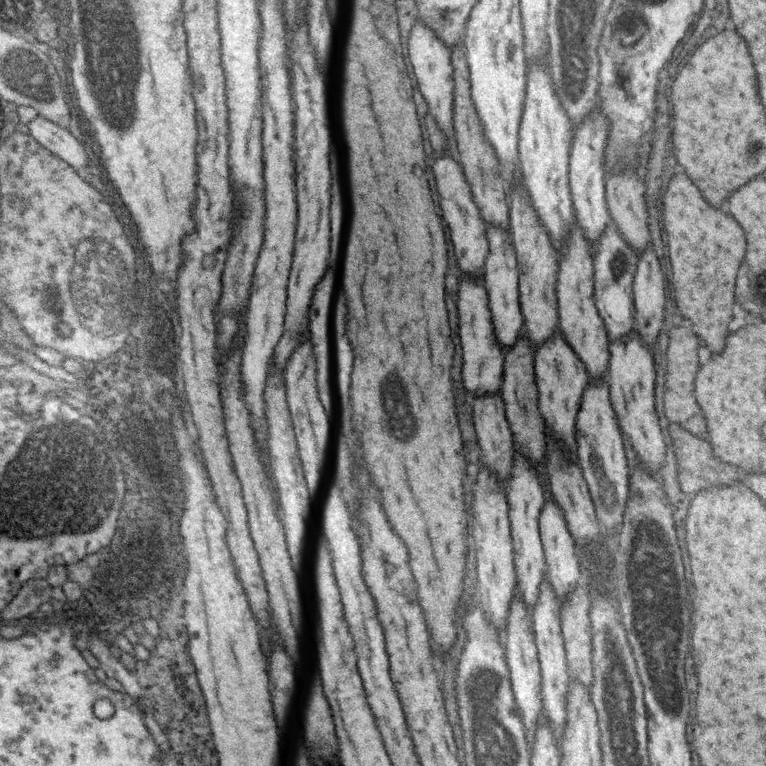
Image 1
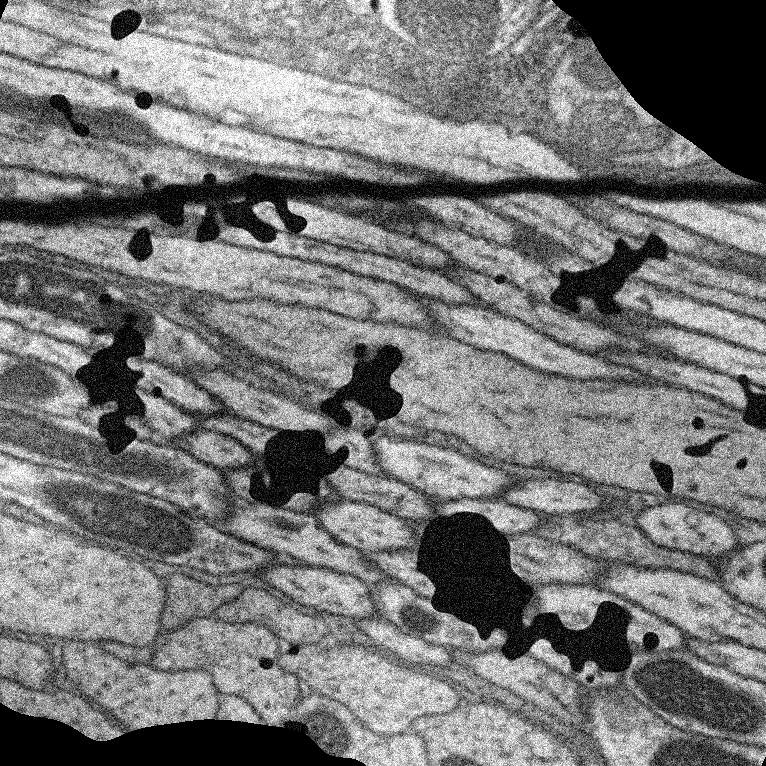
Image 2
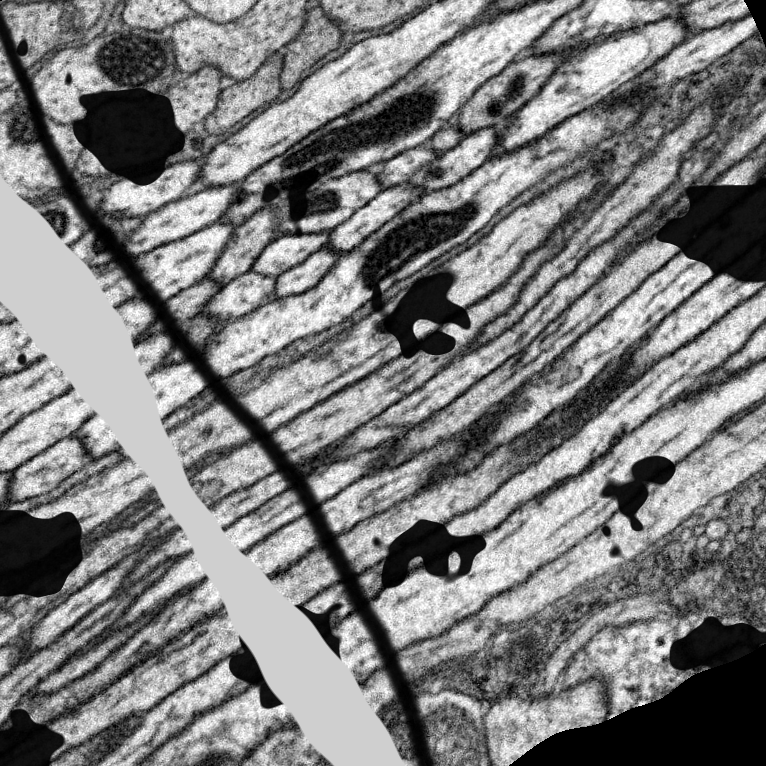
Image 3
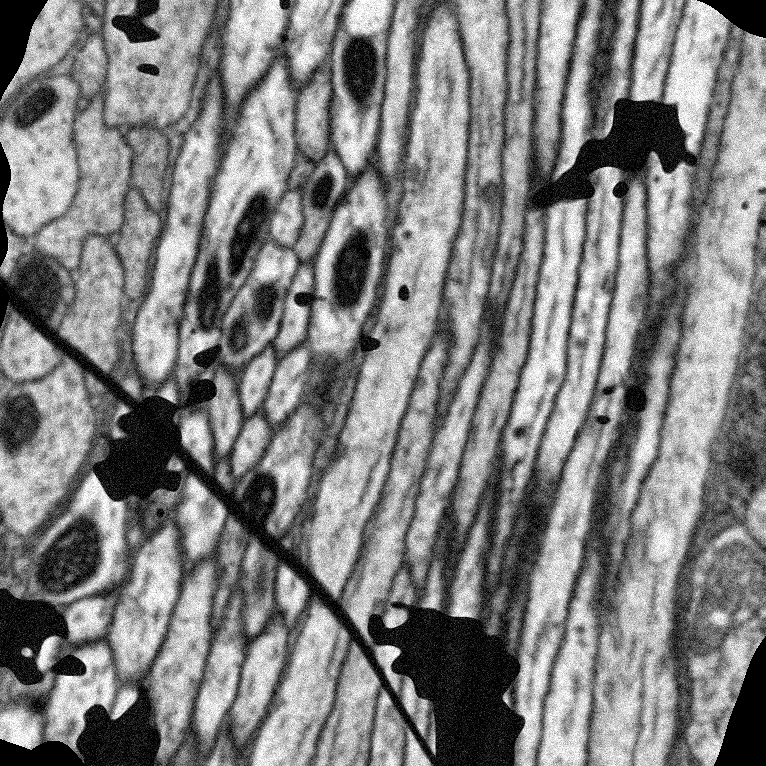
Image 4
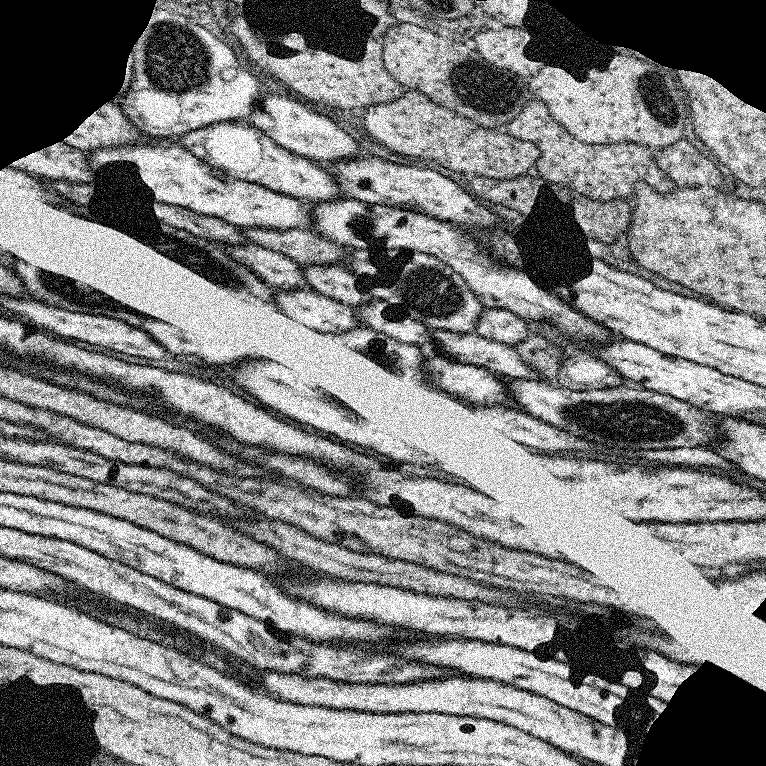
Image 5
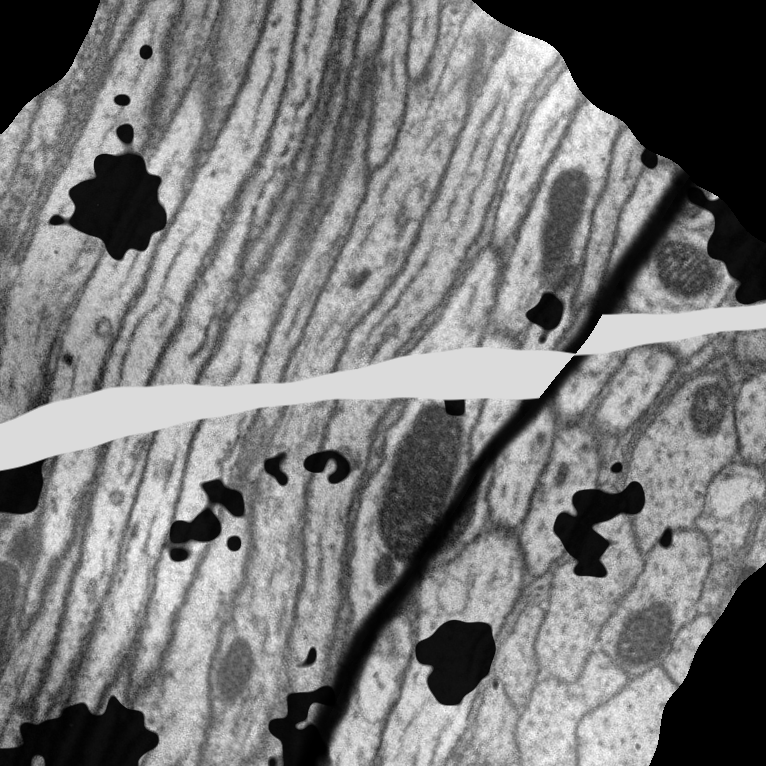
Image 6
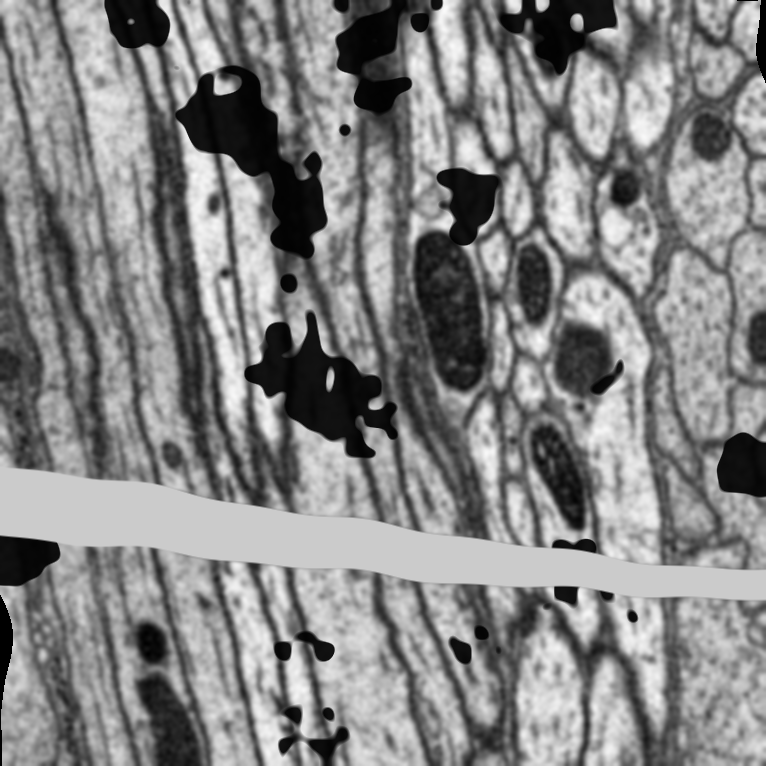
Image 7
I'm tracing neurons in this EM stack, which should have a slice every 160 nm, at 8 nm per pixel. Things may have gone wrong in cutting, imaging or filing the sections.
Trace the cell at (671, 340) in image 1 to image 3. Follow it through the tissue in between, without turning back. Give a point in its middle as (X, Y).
(239, 101)

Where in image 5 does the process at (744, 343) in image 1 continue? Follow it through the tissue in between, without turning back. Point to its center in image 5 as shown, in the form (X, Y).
(598, 174)

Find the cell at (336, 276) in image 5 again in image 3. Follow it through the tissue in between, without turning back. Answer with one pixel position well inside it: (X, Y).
(283, 253)

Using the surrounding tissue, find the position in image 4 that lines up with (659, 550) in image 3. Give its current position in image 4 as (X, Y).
(759, 291)

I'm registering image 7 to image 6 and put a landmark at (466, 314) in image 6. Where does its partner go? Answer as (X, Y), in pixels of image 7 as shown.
(427, 187)

